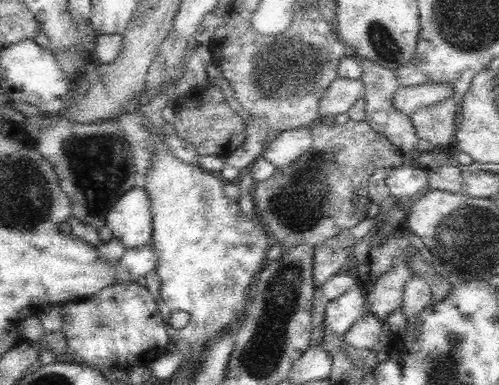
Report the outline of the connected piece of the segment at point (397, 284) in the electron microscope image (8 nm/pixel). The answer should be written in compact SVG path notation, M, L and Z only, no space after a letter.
M408 257L398 259L394 266L381 274L370 292L366 292L367 310L380 320L386 320L396 308L402 306L406 281L412 276Z

